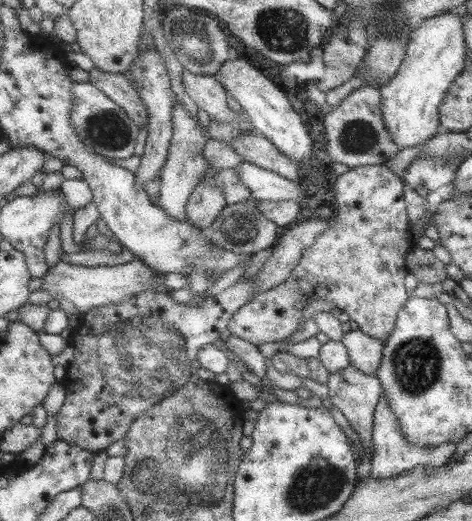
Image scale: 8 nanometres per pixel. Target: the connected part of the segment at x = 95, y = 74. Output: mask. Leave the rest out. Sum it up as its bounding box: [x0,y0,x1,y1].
[88,67,146,128]

